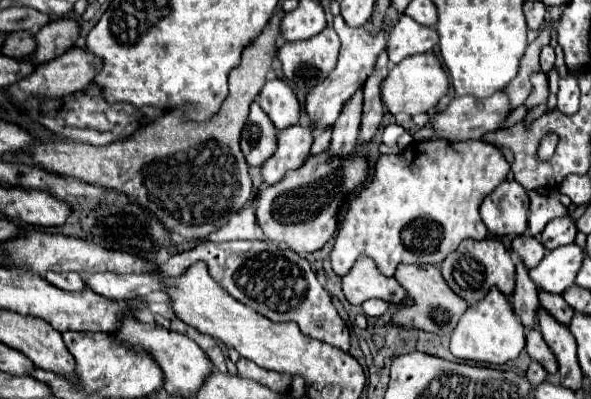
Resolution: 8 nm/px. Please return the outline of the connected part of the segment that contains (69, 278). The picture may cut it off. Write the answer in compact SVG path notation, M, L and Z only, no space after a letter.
M47 272L45 278L49 284L61 288L61 290L85 290L87 284L77 272Z

